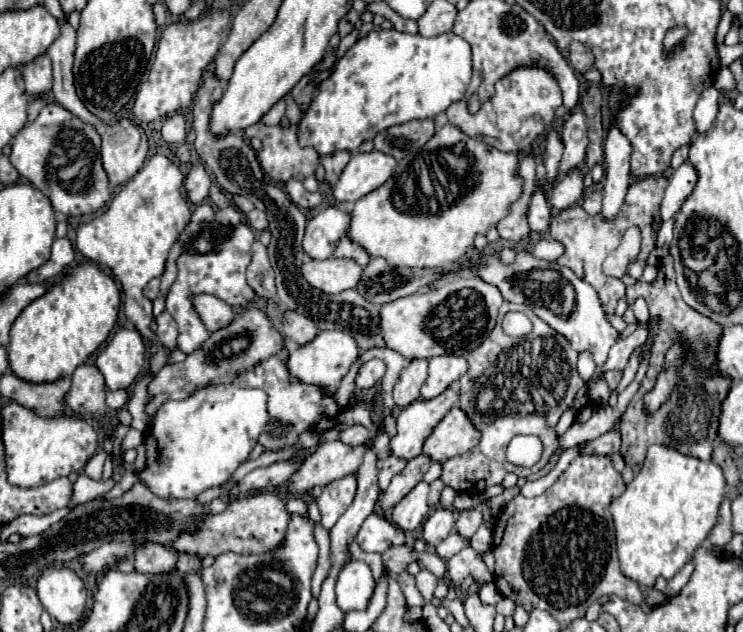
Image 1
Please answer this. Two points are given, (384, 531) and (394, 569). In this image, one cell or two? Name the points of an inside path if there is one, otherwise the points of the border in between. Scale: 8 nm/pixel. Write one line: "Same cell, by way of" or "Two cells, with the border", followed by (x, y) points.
Two cells, with the border (381, 555), (384, 552), (387, 552), (388, 548), (403, 547), (403, 545), (407, 545), (409, 543)

